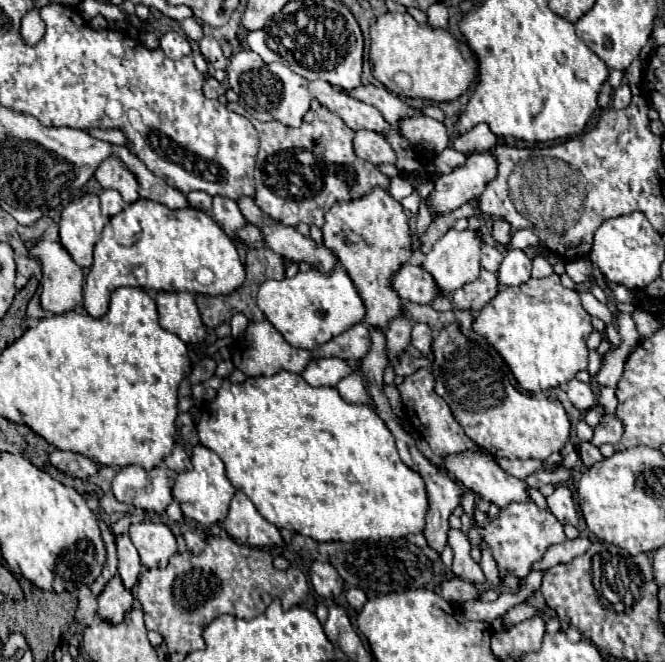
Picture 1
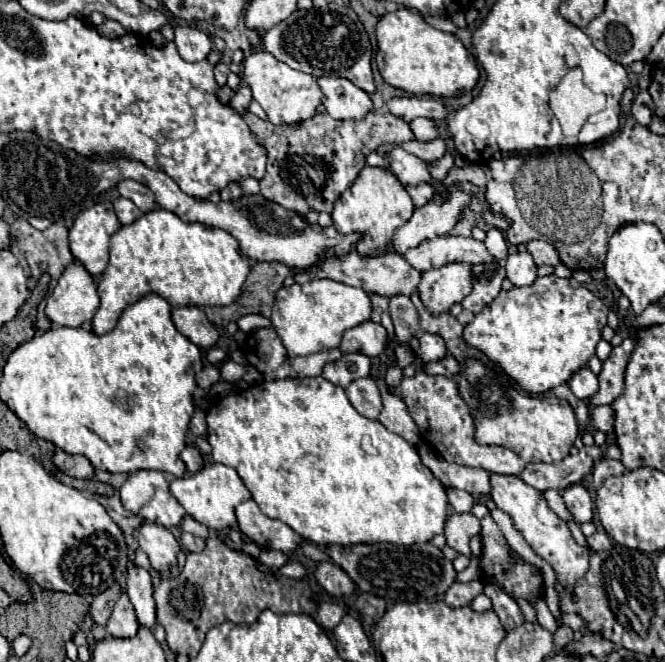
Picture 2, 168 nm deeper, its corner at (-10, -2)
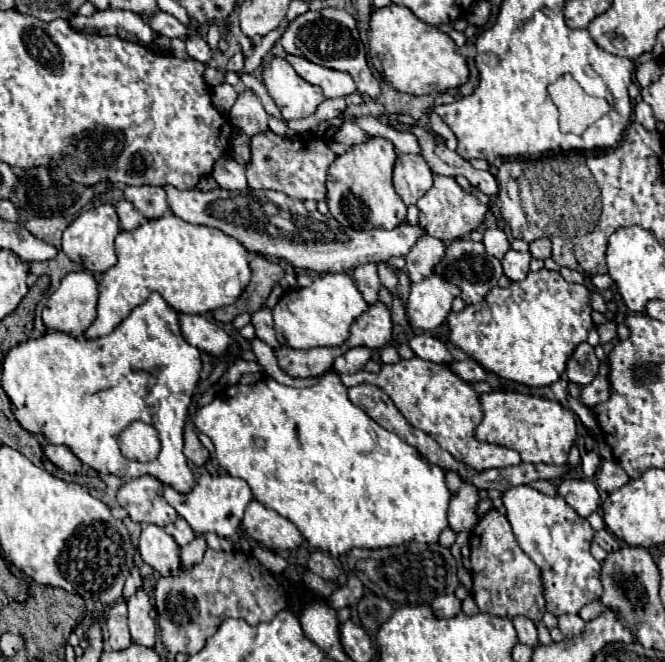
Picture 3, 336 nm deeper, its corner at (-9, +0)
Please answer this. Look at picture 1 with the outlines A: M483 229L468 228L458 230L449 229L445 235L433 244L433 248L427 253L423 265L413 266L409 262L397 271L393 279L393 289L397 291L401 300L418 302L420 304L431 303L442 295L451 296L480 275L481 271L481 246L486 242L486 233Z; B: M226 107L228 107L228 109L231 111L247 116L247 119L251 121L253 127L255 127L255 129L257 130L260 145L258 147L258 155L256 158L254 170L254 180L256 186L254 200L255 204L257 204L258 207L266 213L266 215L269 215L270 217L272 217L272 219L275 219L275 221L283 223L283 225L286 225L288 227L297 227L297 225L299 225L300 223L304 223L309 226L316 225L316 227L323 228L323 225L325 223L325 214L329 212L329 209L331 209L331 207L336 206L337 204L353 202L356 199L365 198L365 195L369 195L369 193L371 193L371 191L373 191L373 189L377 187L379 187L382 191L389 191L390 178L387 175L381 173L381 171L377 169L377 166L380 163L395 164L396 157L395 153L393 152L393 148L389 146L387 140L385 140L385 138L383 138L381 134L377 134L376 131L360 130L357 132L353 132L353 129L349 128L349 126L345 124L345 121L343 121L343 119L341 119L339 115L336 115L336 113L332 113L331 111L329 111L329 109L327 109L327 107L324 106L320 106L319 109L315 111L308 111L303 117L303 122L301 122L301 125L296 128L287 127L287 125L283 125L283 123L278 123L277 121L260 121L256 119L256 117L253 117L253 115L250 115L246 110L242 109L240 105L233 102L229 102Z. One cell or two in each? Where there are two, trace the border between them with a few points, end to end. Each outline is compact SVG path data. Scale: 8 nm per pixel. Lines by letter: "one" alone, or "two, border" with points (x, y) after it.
A: two, border (422, 265), (432, 276), (434, 282), (447, 294)
B: two, border (354, 132), (351, 139), (353, 151), (360, 158), (376, 166)

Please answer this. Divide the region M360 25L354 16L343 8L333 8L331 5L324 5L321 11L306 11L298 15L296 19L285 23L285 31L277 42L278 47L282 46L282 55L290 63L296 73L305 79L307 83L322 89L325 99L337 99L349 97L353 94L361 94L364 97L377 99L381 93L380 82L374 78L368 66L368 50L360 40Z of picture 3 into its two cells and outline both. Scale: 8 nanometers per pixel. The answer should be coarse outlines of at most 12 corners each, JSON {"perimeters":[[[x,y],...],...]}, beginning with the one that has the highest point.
{"perimeters":[[[324,5],[285,23],[282,55],[345,71],[377,99],[360,25]],[[284,56],[302,79],[325,99],[359,94],[349,73]]]}

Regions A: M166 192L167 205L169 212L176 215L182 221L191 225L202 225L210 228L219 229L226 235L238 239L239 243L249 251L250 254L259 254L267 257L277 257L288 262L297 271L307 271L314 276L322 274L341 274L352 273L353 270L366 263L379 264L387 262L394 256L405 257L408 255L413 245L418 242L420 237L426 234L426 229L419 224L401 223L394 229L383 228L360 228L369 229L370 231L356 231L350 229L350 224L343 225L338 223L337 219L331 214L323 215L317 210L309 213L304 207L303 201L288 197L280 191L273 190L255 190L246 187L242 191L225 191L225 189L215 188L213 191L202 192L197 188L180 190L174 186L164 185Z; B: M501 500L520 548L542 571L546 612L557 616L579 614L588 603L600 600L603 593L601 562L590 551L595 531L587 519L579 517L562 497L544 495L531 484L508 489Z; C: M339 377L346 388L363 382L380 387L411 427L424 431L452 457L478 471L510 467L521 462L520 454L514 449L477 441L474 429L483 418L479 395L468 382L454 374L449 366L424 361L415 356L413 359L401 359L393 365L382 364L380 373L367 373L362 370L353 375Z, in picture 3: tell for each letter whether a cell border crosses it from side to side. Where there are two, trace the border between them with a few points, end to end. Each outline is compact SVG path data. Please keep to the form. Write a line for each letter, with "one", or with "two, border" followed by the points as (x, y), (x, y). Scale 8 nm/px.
A: one
B: one
C: one

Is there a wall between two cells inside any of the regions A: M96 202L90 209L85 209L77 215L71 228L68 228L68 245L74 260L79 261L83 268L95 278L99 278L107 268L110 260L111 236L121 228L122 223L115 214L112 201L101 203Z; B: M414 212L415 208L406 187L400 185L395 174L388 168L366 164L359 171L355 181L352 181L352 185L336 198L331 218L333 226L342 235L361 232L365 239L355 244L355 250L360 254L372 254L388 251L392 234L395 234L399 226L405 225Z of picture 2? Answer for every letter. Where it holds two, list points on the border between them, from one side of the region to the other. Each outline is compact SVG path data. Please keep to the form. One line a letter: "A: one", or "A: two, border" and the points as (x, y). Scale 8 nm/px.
A: one
B: one

